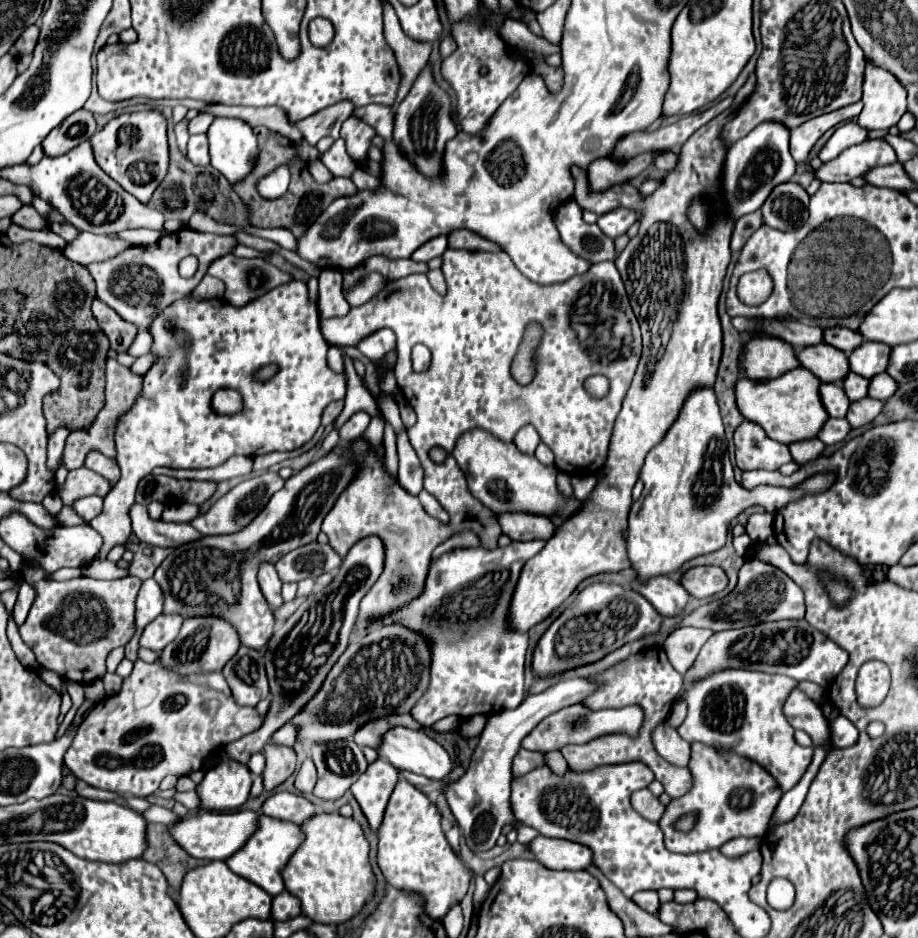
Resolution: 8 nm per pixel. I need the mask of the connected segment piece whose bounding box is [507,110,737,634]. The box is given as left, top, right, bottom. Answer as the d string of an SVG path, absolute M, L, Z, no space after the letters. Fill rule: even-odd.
M725 110L709 124L701 126L683 144L677 170L671 172L651 196L643 196L627 182L615 184L615 188L605 192L595 192L589 186L587 170L579 166L571 168L575 200L583 210L601 216L613 208L629 208L639 214L639 234L629 240L625 250L617 256L615 266L643 330L643 356L615 420L609 458L603 468L605 478L597 482L597 488L585 500L585 508L581 508L577 516L565 520L545 548L523 566L507 616L507 628L511 632L523 634L543 622L585 578L601 572L619 572L631 566L625 556L625 522L611 520L627 520L631 490L637 482L637 472L641 470L645 454L661 442L677 418L685 396L693 388L715 384L723 354L723 332L717 304L731 260L729 242L735 224L727 212L721 188L729 148L725 146L721 132L735 114L735 110ZM697 196L711 204L711 220L705 232L699 232L687 216L687 210Z

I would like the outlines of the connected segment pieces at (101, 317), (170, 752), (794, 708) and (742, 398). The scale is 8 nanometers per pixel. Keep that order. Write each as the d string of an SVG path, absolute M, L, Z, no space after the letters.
M101 300L93 302L93 314L101 326L101 330L109 336L111 340L111 348L121 354L127 352L129 346L133 344L135 336L137 336L137 328L129 322L125 322L113 308L109 308L107 304L103 304Z
M137 660L131 676L123 680L121 690L97 702L85 716L73 738L73 744L65 752L65 766L71 768L79 780L93 788L147 798L159 788L165 776L191 776L203 768L205 758L215 754L219 748L225 748L229 742L255 732L261 724L263 720L255 708L235 704L221 672L179 678L173 672L165 672L159 664Z
M793 690L793 694L789 694L789 700L785 702L785 716L793 728L805 730L811 736L813 746L823 746L827 752L833 750L829 720L823 716L821 708L801 690Z
M795 368L775 380L739 378L735 388L737 406L745 418L761 424L767 436L775 442L793 444L801 440L813 440L823 430L823 424L829 420L829 414L821 404L819 386L821 380L805 368Z

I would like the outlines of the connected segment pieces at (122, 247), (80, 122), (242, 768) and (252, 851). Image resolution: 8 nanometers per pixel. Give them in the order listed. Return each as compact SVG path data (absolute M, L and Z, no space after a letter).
M79 232L79 236L65 246L65 256L69 260L79 262L79 264L93 264L93 262L103 262L109 258L115 258L117 254L129 250L133 244L127 240L113 240L109 236L97 236L91 232Z
M89 110L73 112L65 122L61 122L53 132L43 140L45 156L61 156L81 142L87 142L97 130L97 122Z
M219 764L219 766L207 770L203 782L195 790L199 796L199 802L201 802L201 806L197 810L221 812L221 810L239 808L247 802L249 790L251 790L251 774L245 764Z
M261 816L259 828L251 836L251 842L245 844L245 848L241 848L239 854L233 854L227 860L227 866L235 874L239 874L243 878L249 878L253 884L263 888L267 894L277 896L281 890L285 890L283 878L281 878L281 870L287 866L289 858L303 844L303 840L305 840L305 834L297 824L287 824L287 822L281 822L281 820L273 820L269 816Z

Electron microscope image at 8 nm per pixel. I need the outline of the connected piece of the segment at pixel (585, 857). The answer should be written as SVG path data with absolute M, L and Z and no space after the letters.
M537 836L529 848L537 860L551 870L585 870L593 864L591 848L571 840Z

